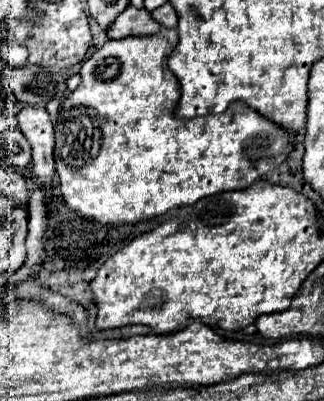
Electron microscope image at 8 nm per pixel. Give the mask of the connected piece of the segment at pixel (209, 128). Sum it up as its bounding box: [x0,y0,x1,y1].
[55,28,303,224]

